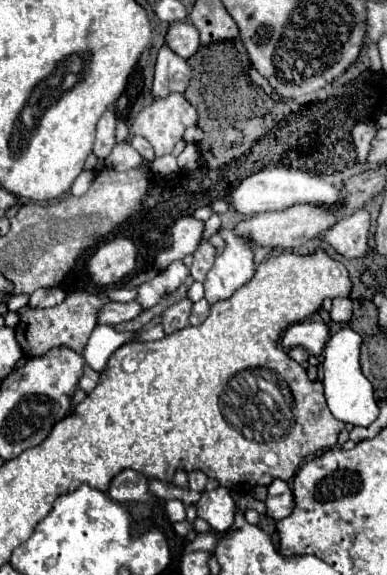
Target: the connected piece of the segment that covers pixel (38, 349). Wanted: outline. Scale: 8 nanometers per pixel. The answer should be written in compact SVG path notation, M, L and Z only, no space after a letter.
M72 291L56 307L40 309L40 307L26 305L26 307L18 309L20 323L16 325L16 339L18 339L24 355L38 357L38 355L44 355L46 351L50 351L52 347L60 347L60 345L66 345L66 347L82 353L92 329L96 327L94 311L98 311L98 307L102 307L102 303L108 303L108 299L100 297L100 295L84 293L84 291Z

